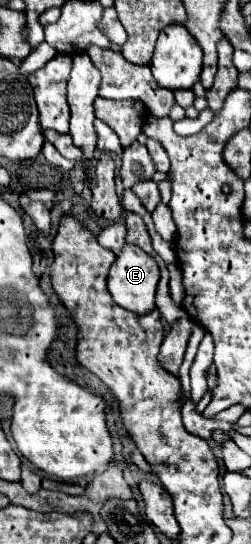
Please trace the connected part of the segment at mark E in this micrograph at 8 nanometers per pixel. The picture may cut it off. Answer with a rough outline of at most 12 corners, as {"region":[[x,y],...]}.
{"region":[[125,243],[107,289],[137,315],[155,307],[159,267]]}

